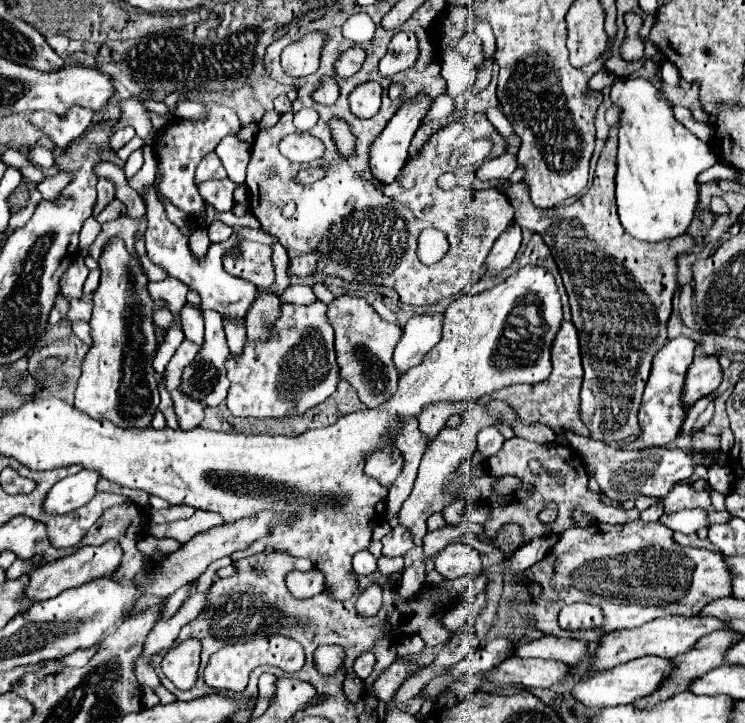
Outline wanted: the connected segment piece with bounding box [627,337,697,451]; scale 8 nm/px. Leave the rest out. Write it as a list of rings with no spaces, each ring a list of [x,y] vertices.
[[[677,337],[677,339],[667,341],[667,345],[655,355],[651,375],[645,385],[643,401],[639,407],[641,433],[635,441],[631,441],[627,445],[627,449],[637,451],[637,449],[647,449],[647,447],[665,447],[679,435],[679,431],[685,423],[685,417],[687,417],[687,409],[683,405],[683,379],[693,361],[695,347],[697,347],[695,341],[691,341],[687,337]]]

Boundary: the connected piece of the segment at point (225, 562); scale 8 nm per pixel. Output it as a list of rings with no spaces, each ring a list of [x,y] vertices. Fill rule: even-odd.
[[[223,557],[215,562],[213,562],[201,577],[197,579],[197,592],[205,593],[207,592],[211,585],[214,582],[216,577],[216,572],[226,566],[233,564],[233,561],[230,557]]]

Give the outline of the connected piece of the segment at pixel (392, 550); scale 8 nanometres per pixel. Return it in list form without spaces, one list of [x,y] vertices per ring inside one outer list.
[[[397,525],[389,535],[383,537],[383,557],[399,557],[405,555],[409,549],[413,549],[411,535],[405,527]]]

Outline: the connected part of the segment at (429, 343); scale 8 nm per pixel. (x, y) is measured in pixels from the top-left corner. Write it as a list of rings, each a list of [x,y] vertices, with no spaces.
[[[441,315],[413,317],[403,329],[403,337],[395,345],[393,361],[399,375],[421,363],[421,359],[441,341]]]

